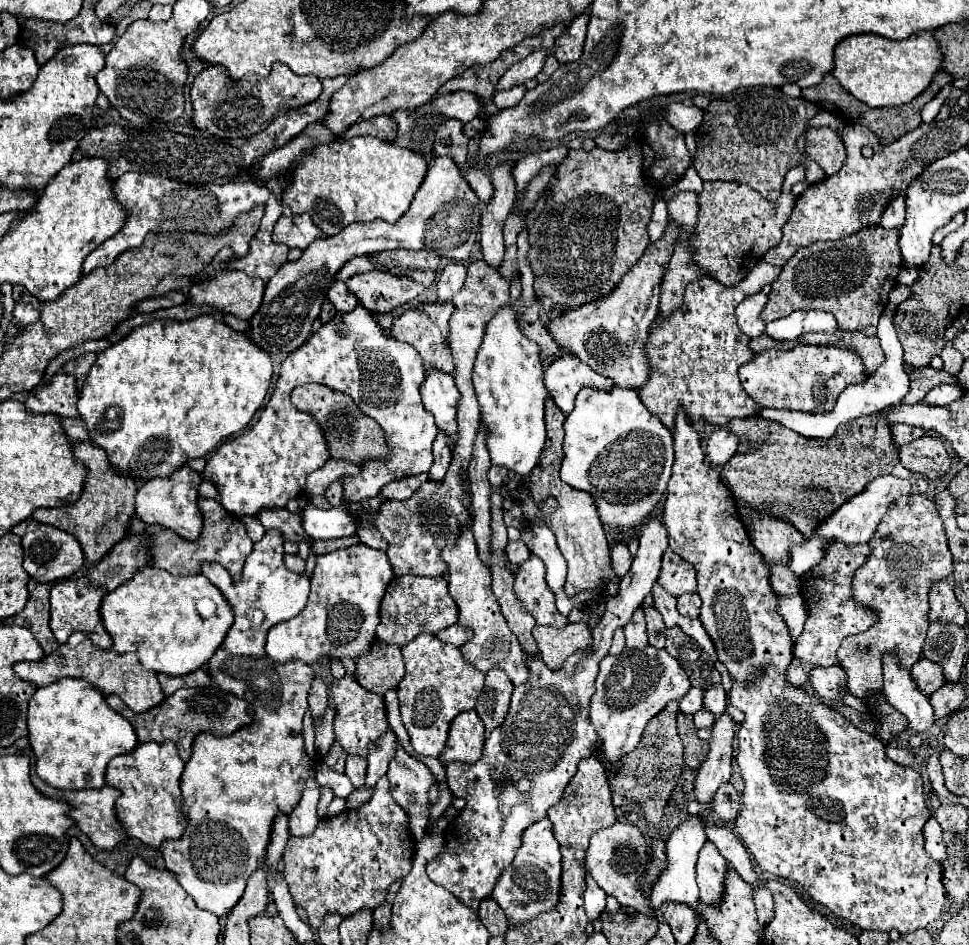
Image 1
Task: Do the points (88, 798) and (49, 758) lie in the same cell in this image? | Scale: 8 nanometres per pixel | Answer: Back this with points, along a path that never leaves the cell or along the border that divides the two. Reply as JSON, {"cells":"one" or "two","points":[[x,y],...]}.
{"cells":"two","points":[[30,750],[34,753],[36,759],[35,771],[37,775],[51,787],[56,787],[60,790],[76,791],[81,789],[102,789],[104,784]]}

